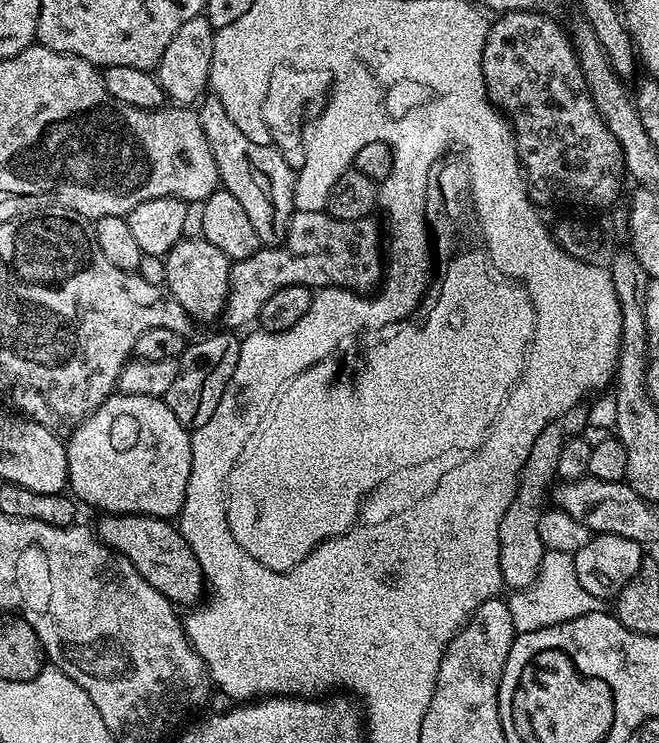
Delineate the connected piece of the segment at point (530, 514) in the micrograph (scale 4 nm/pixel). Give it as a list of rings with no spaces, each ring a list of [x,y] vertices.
[[[521,475],[516,497],[510,502],[506,514],[502,514],[502,522],[498,526],[498,562],[504,588],[508,590],[525,588],[534,582],[534,578],[538,578],[538,570],[542,570],[542,558],[546,551],[542,534],[538,534],[540,514],[545,507],[544,480],[540,476],[528,475]]]

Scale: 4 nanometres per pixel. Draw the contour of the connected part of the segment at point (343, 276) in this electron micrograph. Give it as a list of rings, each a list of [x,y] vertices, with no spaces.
[[[293,211],[290,226],[283,244],[275,246],[261,246],[248,256],[232,260],[230,270],[230,286],[224,307],[222,324],[228,330],[247,329],[248,323],[259,321],[262,306],[266,306],[266,298],[270,294],[278,294],[291,284],[305,284],[313,290],[321,288],[348,288],[351,292],[372,294],[381,287],[384,274],[384,260],[382,259],[382,228],[375,224],[375,219],[339,220],[328,215],[327,211],[299,212]]]

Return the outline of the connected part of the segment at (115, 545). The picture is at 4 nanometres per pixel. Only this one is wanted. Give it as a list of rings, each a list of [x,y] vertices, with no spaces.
[[[104,514],[94,524],[94,531],[104,544],[125,556],[166,599],[177,606],[195,606],[205,599],[206,585],[204,575],[194,558],[194,550],[190,550],[190,542],[181,534],[179,527],[172,520],[160,520],[157,516],[135,516],[126,514]]]

